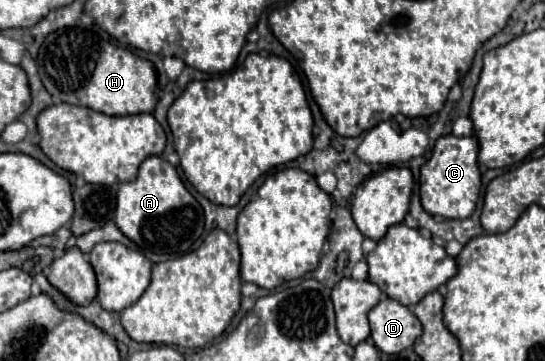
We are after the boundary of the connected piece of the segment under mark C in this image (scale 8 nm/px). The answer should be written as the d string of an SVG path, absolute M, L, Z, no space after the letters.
M445 135L437 139L431 159L421 167L421 205L427 213L441 215L445 219L465 219L475 211L481 189L477 153L479 141L475 135L469 137Z

